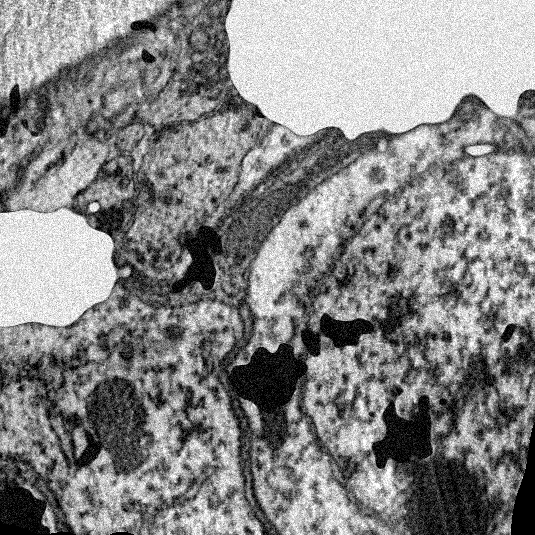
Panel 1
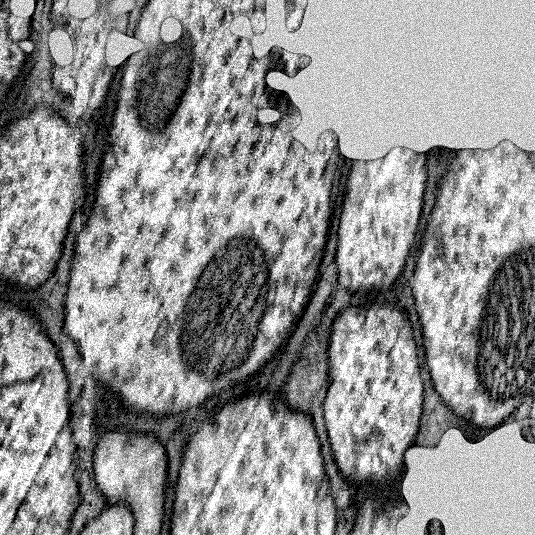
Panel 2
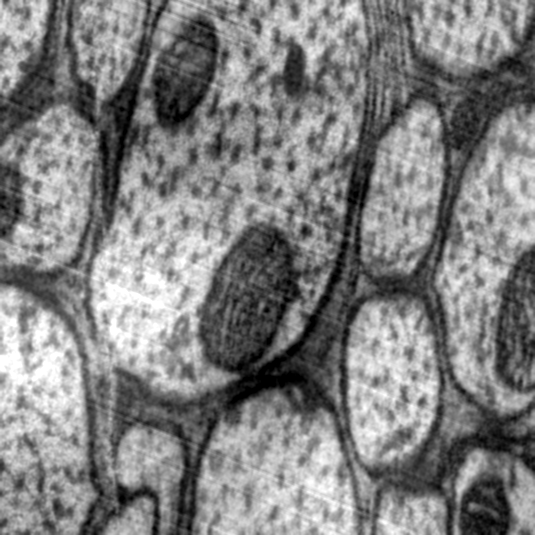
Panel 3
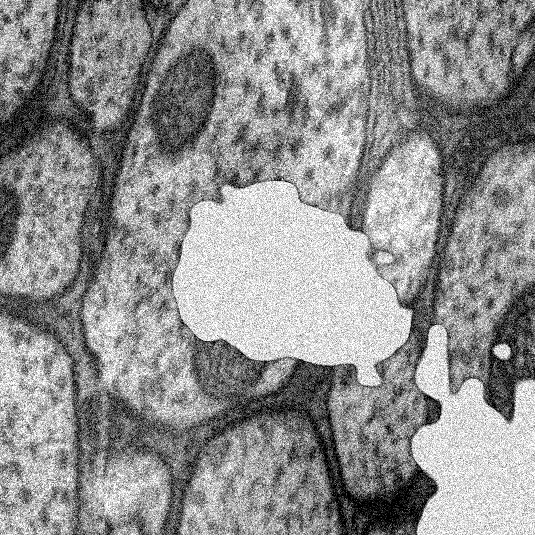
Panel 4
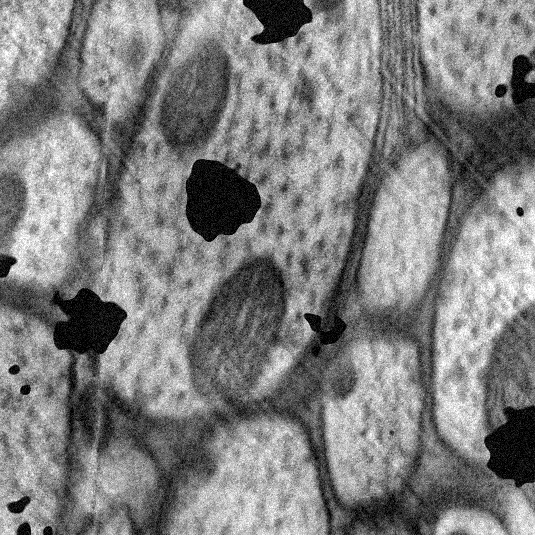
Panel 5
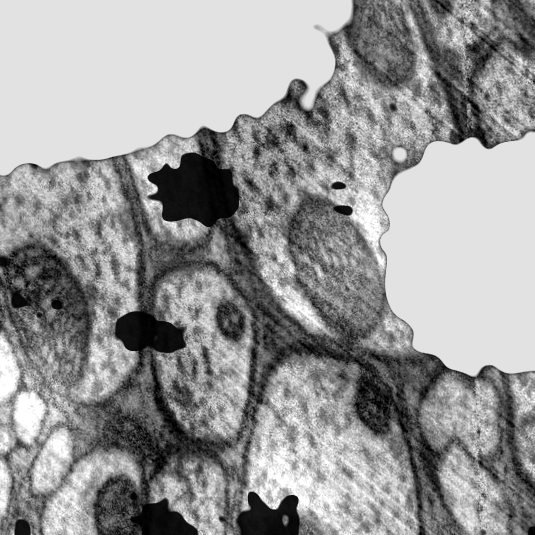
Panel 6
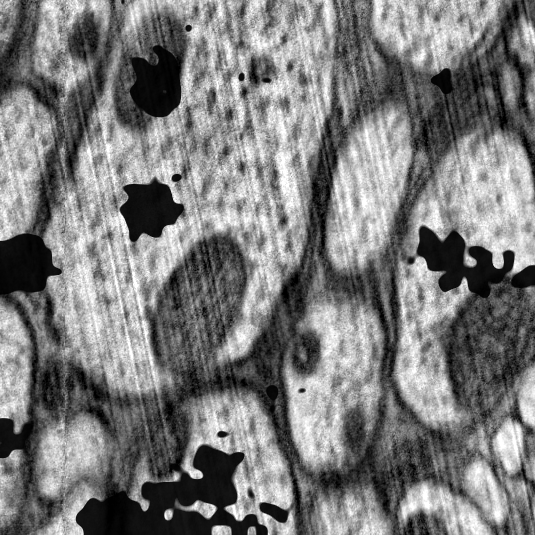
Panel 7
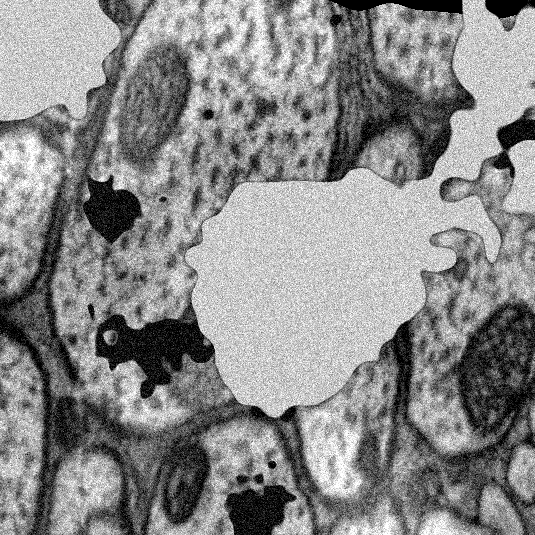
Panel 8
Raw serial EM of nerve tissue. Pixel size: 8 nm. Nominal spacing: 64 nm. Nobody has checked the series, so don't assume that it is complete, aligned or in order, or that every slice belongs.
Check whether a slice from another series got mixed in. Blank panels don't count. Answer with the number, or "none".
1

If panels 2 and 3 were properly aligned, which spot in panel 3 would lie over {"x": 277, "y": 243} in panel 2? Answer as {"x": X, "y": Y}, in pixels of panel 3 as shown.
{"x": 300, "y": 239}

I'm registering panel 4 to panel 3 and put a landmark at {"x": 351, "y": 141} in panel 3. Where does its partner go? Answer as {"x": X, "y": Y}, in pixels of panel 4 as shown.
{"x": 349, "y": 181}

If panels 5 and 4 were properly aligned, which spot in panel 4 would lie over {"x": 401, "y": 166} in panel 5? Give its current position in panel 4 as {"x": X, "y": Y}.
{"x": 392, "y": 152}

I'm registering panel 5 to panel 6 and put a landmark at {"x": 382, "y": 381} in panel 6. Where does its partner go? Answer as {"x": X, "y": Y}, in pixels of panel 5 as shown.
{"x": 190, "y": 438}

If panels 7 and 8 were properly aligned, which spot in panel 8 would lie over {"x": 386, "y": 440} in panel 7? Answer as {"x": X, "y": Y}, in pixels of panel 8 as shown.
{"x": 403, "y": 472}

